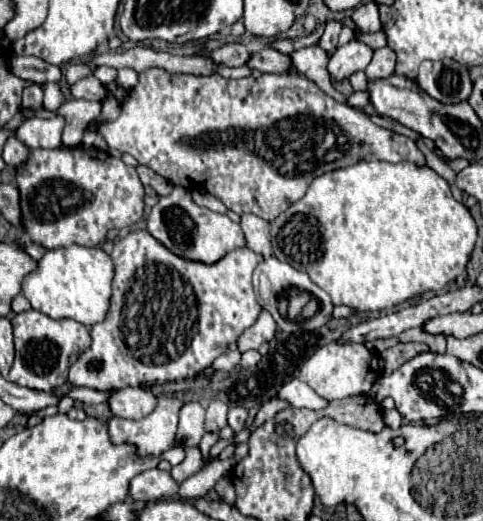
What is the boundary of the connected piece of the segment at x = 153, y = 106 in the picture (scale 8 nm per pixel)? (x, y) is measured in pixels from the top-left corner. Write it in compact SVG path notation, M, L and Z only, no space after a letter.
M151 67L139 73L137 85L139 87L127 91L121 115L113 123L99 127L109 147L133 155L141 165L151 167L173 185L209 191L219 197L227 209L239 215L253 213L265 221L273 221L291 203L305 195L315 177L349 167L361 157L367 161L411 161L425 165L425 157L415 141L375 125L355 107L337 103L333 97L319 91L311 79L299 73L261 75L259 79L225 79L219 73L201 77L167 73L165 69Z

